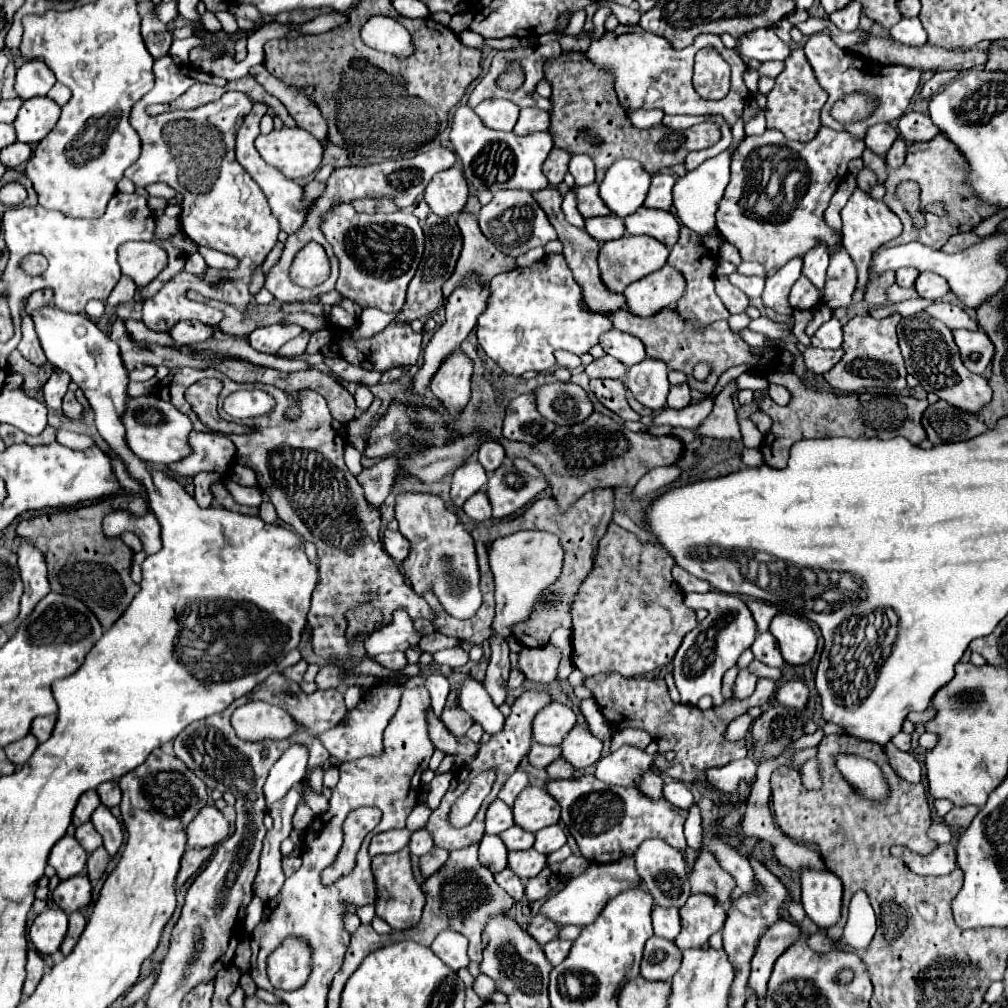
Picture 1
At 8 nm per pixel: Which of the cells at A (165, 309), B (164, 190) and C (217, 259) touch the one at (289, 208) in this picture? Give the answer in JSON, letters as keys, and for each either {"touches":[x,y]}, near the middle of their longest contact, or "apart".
{"A":{"touches":[249,174]},"B":"apart","C":"apart"}

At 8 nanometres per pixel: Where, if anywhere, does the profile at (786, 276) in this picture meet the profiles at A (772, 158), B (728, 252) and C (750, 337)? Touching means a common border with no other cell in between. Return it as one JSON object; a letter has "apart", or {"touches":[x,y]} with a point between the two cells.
{"A":{"touches":[789,260]},"B":"apart","C":"apart"}

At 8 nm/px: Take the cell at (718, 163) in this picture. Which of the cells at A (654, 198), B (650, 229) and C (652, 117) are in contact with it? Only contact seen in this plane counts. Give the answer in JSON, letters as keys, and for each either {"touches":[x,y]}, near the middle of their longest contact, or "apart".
{"A":{"touches":[672,191]},"B":{"touches":[678,219]},"C":"apart"}

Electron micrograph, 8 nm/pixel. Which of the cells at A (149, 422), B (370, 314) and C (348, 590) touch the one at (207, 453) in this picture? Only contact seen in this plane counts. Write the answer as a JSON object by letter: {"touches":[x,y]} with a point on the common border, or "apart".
{"A":{"touches":[186,454]},"B":"apart","C":{"touches":[234,447]}}

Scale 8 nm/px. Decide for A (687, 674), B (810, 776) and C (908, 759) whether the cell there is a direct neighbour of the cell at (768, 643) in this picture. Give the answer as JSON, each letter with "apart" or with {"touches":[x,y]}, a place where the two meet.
{"A":{"touches":[754,640]},"B":"apart","C":"apart"}

